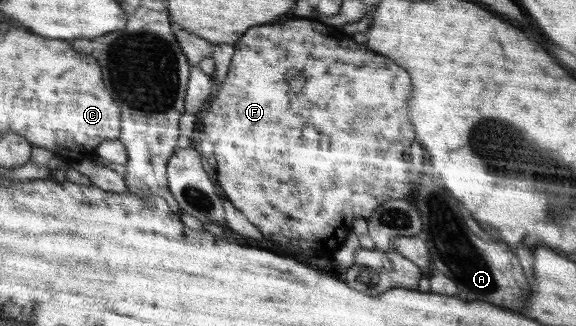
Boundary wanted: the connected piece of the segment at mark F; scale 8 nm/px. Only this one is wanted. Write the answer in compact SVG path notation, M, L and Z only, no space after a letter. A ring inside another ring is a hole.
M289 18L279 24L265 24L250 27L234 45L234 54L230 62L225 81L219 84L213 101L209 103L210 110L203 112L200 119L203 122L203 133L215 147L217 159L217 179L223 187L227 199L247 219L263 233L265 239L279 243L281 247L298 247L295 251L315 251L314 255L333 255L352 233L353 219L363 217L368 219L382 203L390 199L412 199L411 193L415 185L409 181L409 149L415 141L413 125L407 117L407 97L411 95L411 81L403 67L395 65L389 57L383 57L367 47L366 43L357 43L351 34L344 29L328 26L316 18Z

